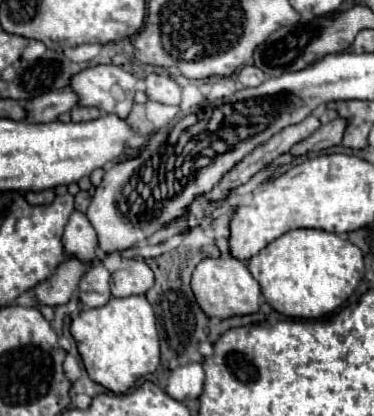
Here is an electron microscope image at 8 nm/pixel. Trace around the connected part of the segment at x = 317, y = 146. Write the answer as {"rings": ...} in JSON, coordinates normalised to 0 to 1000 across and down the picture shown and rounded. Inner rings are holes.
{"rings":[[[896,286],[874,300],[858,300],[842,320],[832,320],[821,334],[789,344],[773,368],[789,377],[821,373],[821,368],[848,368],[864,358],[880,358],[890,349],[912,349],[912,329],[922,315],[922,291],[917,286]]]}

